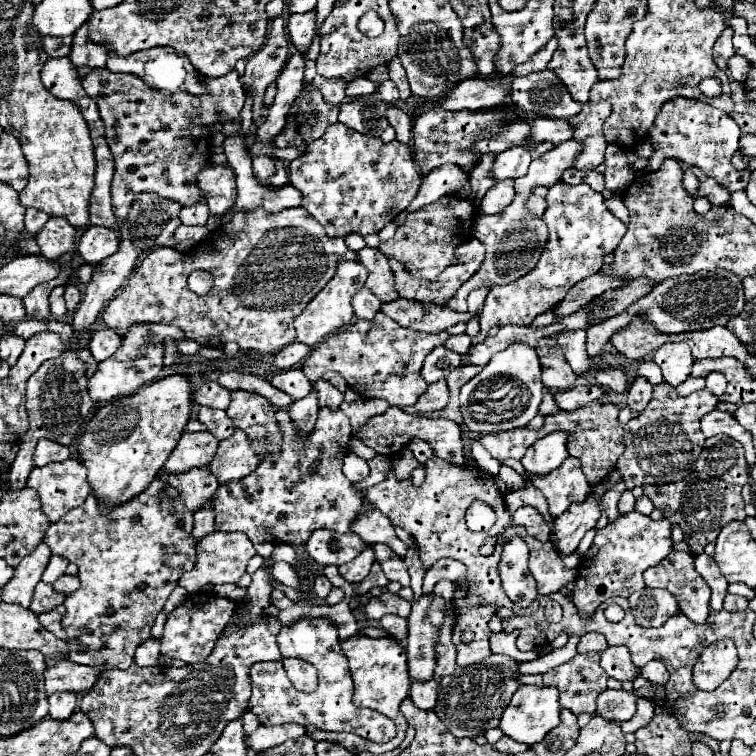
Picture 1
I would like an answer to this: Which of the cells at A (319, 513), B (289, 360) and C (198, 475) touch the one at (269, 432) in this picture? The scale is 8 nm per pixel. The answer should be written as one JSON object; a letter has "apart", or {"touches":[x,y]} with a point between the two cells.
{"A":{"touches":[281,438]},"B":"apart","C":"apart"}

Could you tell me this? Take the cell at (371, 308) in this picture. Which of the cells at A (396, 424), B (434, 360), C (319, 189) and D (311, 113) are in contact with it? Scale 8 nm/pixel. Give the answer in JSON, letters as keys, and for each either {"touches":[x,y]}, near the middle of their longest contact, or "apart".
{"A":"apart","B":"apart","C":"apart","D":"apart"}

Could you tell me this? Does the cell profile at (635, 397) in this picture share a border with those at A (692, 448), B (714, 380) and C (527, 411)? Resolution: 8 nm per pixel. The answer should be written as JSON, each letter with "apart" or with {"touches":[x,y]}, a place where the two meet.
{"A":{"touches":[649,401]},"B":"apart","C":"apart"}

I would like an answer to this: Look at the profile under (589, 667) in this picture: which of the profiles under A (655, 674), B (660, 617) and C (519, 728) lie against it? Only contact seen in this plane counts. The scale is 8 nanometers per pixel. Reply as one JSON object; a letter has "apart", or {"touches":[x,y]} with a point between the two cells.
{"A":"apart","B":"apart","C":{"touches":[558,693]}}

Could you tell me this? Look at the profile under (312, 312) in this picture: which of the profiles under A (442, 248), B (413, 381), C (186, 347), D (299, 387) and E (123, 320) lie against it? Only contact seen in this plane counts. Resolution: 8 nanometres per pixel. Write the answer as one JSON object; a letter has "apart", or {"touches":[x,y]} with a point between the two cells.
{"A":"apart","B":{"touches":[333,333]},"C":"apart","D":"apart","E":{"touches":[318,292]}}

